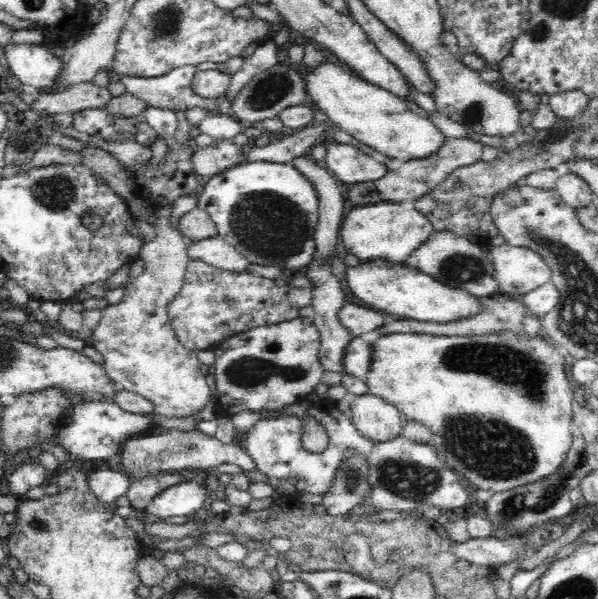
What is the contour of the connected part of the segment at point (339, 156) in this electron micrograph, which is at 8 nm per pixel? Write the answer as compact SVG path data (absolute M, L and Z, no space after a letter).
M324 140L328 149L324 167L343 186L367 181L378 181L388 175L389 169L372 156L366 155L354 145L340 144L332 140Z

